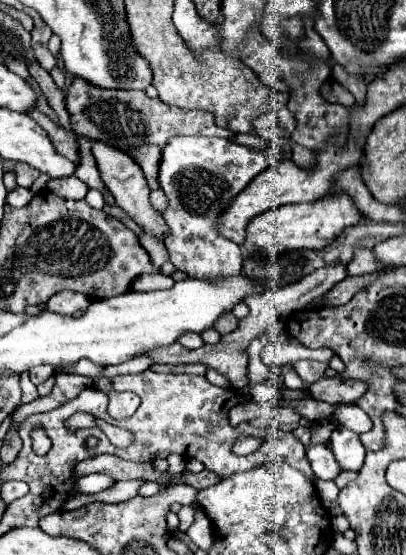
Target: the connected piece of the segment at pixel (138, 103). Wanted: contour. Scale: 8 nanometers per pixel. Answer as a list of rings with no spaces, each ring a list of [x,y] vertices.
[[[77,78],[71,82],[67,90],[65,106],[71,116],[71,128],[77,136],[105,142],[131,156],[143,170],[151,190],[161,188],[157,168],[161,162],[161,152],[173,136],[233,136],[229,128],[225,130],[217,126],[213,114],[207,110],[183,110],[177,106],[169,106],[159,98],[149,98],[141,90],[99,90],[83,84],[83,80]]]

